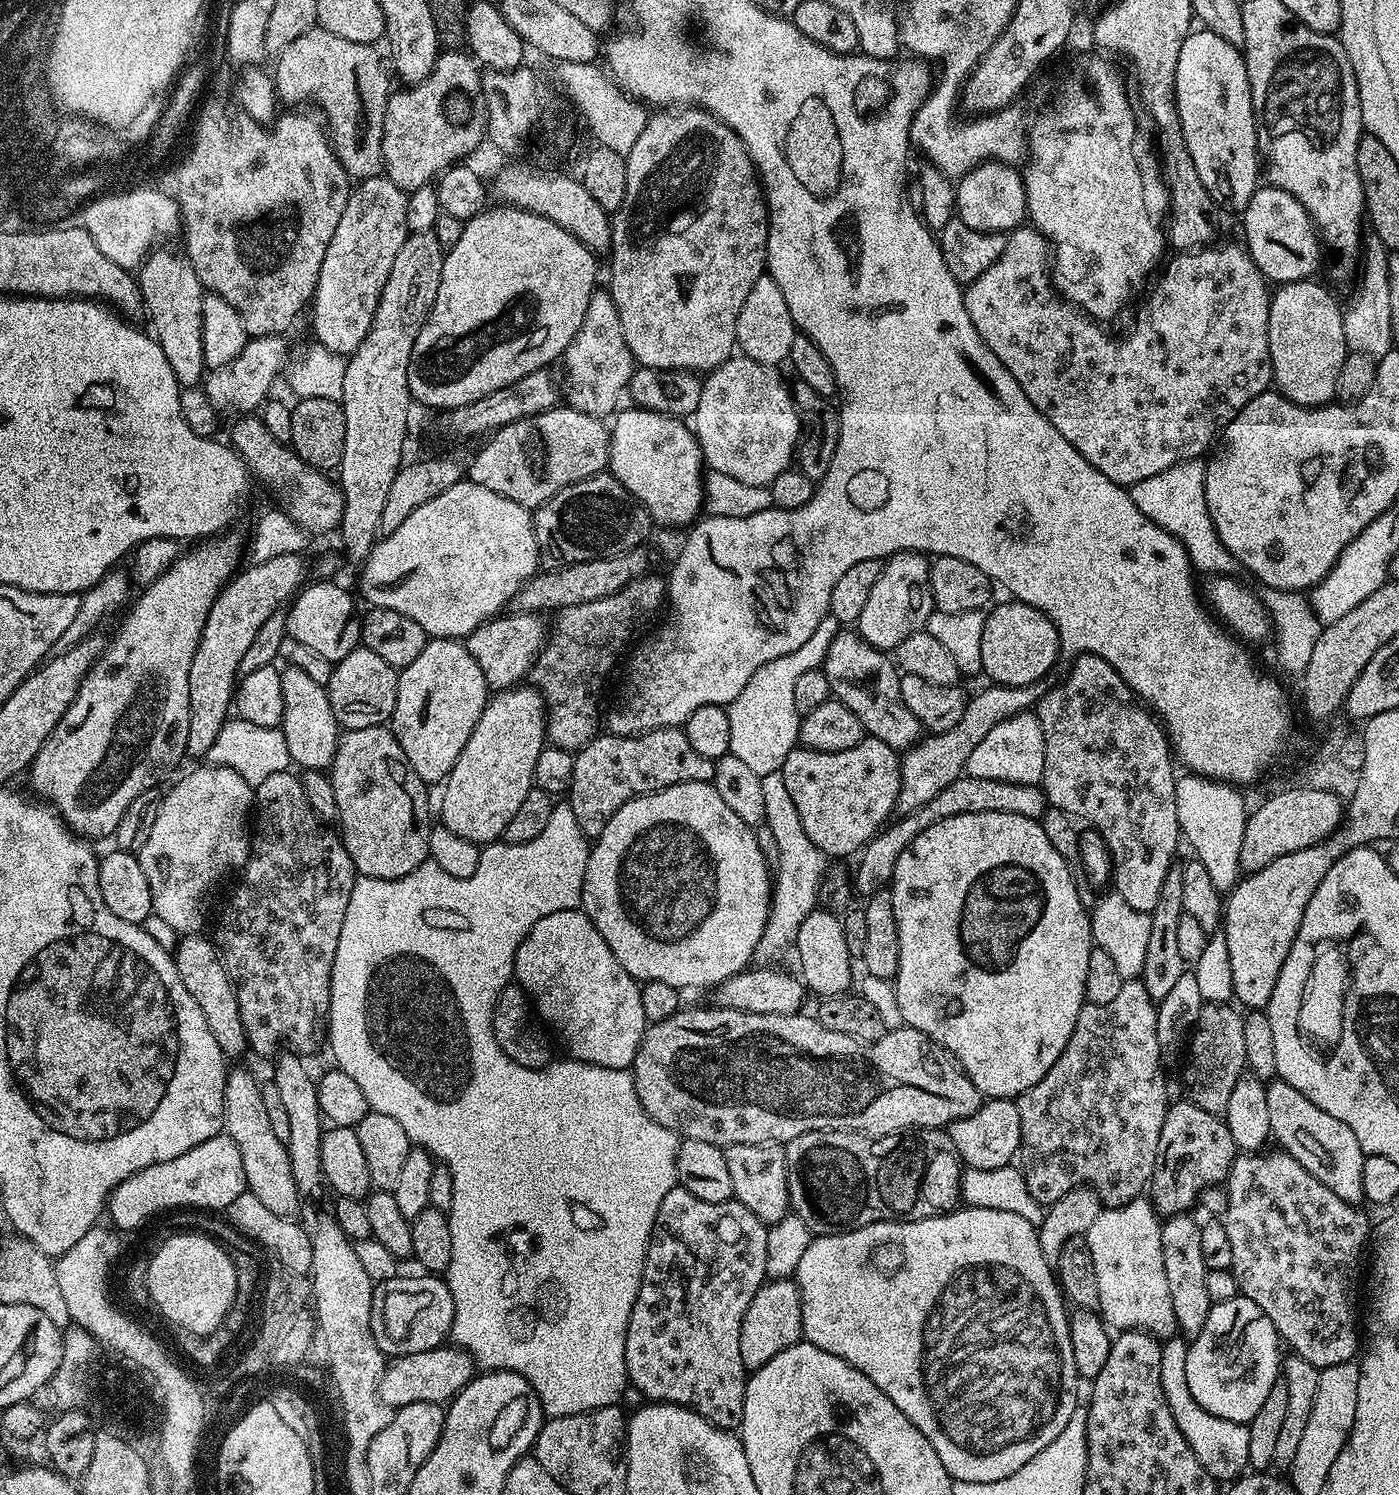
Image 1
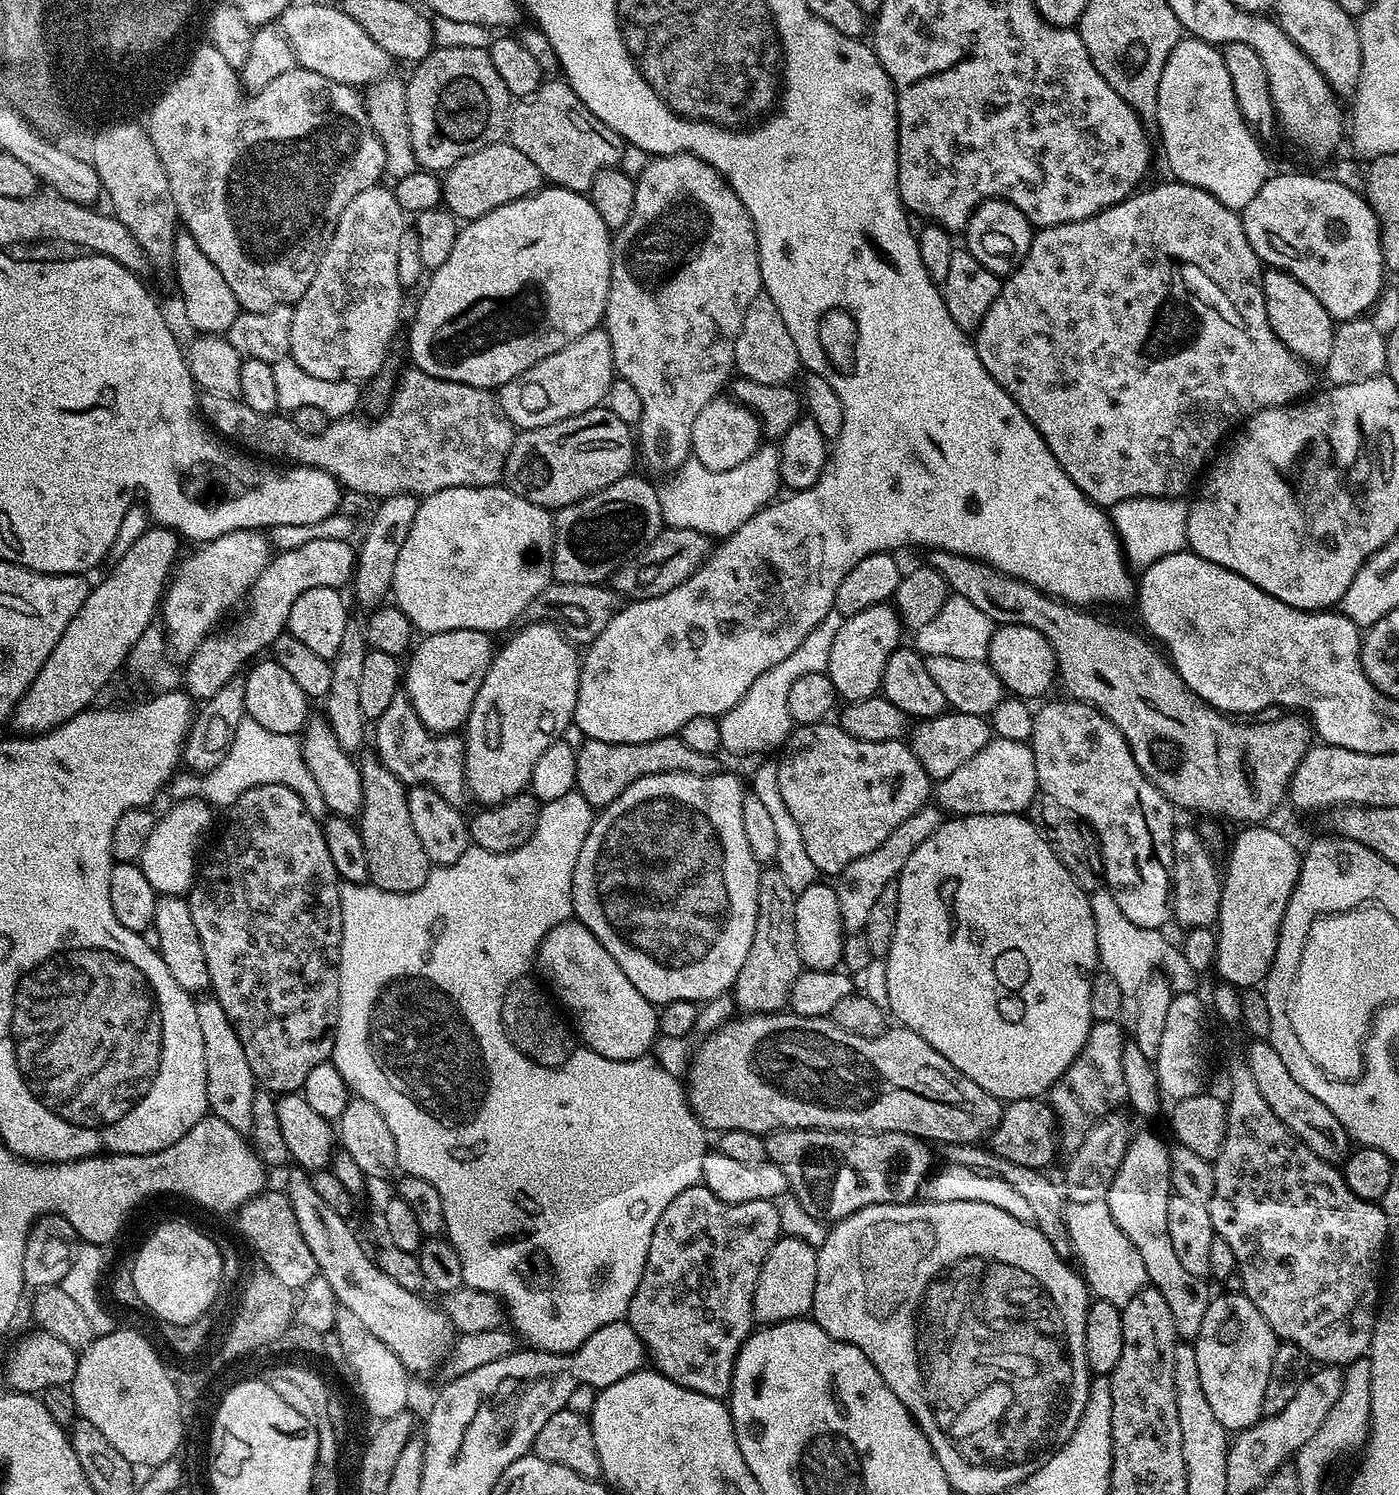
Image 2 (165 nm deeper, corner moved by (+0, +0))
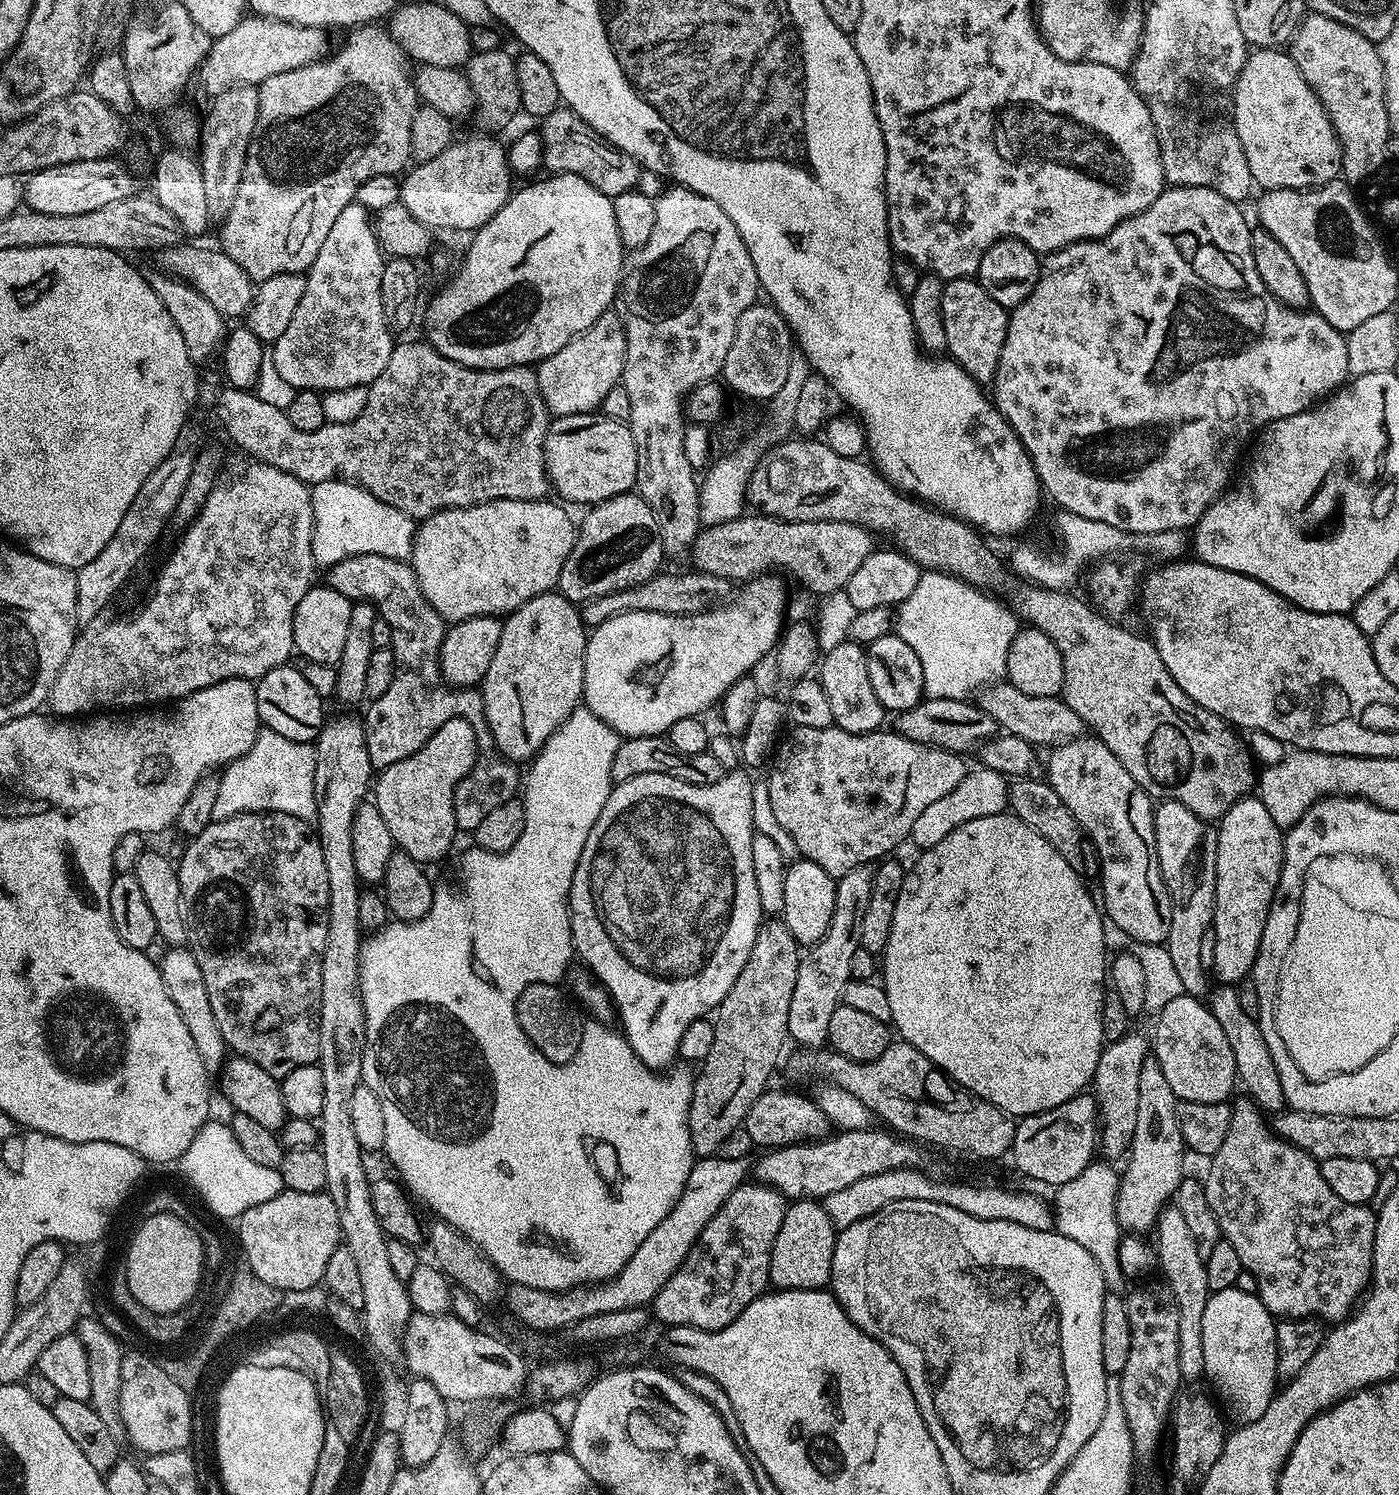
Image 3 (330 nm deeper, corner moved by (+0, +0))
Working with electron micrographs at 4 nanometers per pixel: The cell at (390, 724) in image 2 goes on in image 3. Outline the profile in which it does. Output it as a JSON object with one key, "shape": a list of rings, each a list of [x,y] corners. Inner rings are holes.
{"shape":[[[358,554],[327,569],[326,576],[327,587],[338,590],[338,594],[347,600],[373,604],[377,617],[386,621],[392,631],[391,650],[396,659],[394,682],[390,682],[386,694],[367,705],[368,713],[362,716],[366,754],[370,754],[373,769],[402,762],[402,758],[422,750],[442,722],[450,722],[450,718],[466,718],[466,722],[474,726],[474,734],[478,734],[480,758],[470,774],[458,782],[454,794],[454,818],[461,833],[475,833],[486,814],[491,814],[496,807],[502,806],[502,802],[517,795],[522,784],[522,772],[496,749],[486,722],[483,695],[475,687],[449,686],[440,675],[440,651],[446,621],[434,606],[430,606],[430,602],[426,602],[426,594],[422,594],[422,586],[418,586],[418,578],[408,560],[386,558],[382,554]]]}

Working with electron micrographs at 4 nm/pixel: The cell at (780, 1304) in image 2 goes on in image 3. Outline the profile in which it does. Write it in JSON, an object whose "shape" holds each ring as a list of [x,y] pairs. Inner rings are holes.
{"shape":[[[793,1200],[788,1205],[782,1218],[782,1226],[778,1226],[778,1234],[774,1238],[774,1246],[770,1254],[770,1270],[768,1278],[771,1287],[776,1290],[827,1289],[832,1282],[832,1263],[834,1262],[834,1246],[838,1230],[830,1222],[830,1214],[826,1214],[823,1203],[819,1200]]]}

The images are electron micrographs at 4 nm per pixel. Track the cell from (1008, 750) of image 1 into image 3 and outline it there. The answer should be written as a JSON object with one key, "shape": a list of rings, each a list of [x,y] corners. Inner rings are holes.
{"shape":[[[983,766],[973,767],[964,775],[962,782],[946,794],[946,798],[938,798],[931,806],[926,806],[914,822],[910,844],[916,847],[916,850],[933,848],[950,834],[950,830],[958,830],[966,822],[974,822],[974,818],[986,818],[990,814],[998,814],[1008,808],[1008,786],[1009,781],[1002,774]]]}

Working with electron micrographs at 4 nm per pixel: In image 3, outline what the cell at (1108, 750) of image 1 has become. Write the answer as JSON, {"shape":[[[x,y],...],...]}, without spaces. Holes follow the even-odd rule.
{"shape":[[[1085,734],[1055,745],[1046,756],[1046,783],[1066,802],[1066,810],[1084,829],[1095,855],[1098,857],[1098,880],[1104,883],[1102,908],[1107,919],[1114,922],[1136,944],[1164,944],[1170,934],[1172,903],[1158,866],[1158,854],[1154,842],[1154,800],[1149,796],[1118,758],[1095,735]]]}

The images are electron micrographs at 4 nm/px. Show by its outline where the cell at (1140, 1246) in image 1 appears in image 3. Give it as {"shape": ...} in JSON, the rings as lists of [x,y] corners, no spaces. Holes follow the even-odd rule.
{"shape":[[[1093,1162],[1090,1166],[1086,1166],[1086,1170],[1082,1170],[1082,1174],[1078,1174],[1078,1178],[1059,1185],[1055,1189],[1056,1200],[1054,1199],[1055,1231],[1062,1233],[1066,1238],[1070,1238],[1074,1242],[1078,1242],[1078,1246],[1082,1246],[1082,1250],[1089,1252],[1090,1258],[1094,1258],[1094,1262],[1098,1262],[1098,1270],[1102,1270],[1105,1289],[1112,1294],[1123,1293],[1125,1291],[1124,1283],[1126,1283],[1122,1266],[1119,1265],[1119,1246],[1122,1239],[1122,1229],[1115,1212],[1120,1177],[1121,1173],[1117,1170],[1115,1172],[1110,1165]]]}

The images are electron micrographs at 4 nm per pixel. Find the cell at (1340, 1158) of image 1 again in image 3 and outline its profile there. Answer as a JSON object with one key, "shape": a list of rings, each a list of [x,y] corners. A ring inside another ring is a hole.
{"shape":[[[1217,983],[1209,991],[1206,1003],[1214,1014],[1218,1026],[1222,1026],[1226,1039],[1230,1041],[1230,1051],[1234,1053],[1234,1066],[1239,1087],[1241,1089],[1244,1087],[1248,1091],[1245,1092],[1247,1099],[1253,1100],[1259,1105],[1261,1111],[1268,1114],[1279,1113],[1285,1107],[1285,1103],[1277,1066],[1274,1065],[1269,1047],[1266,1046],[1266,1038],[1260,1029],[1259,1019],[1246,1014],[1246,1009],[1242,1006],[1239,987]]]}

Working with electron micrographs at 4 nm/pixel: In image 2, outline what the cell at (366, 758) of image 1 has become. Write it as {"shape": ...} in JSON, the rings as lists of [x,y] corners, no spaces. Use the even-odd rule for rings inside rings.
{"shape":[[[368,754],[365,760],[359,761],[362,778],[362,806],[358,817],[358,827],[362,842],[366,846],[366,858],[370,858],[369,881],[387,892],[413,892],[426,882],[430,871],[430,861],[426,850],[422,850],[422,841],[410,823],[410,806],[408,805],[408,788],[375,755]]]}

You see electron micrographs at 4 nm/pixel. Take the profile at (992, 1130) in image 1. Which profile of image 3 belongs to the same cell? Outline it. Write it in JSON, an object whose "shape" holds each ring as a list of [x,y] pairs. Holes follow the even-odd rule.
{"shape":[[[1081,1094],[1017,1123],[1010,1161],[1024,1176],[1040,1184],[1059,1186],[1078,1178],[1094,1162],[1100,1139],[1100,1117],[1095,1095]]]}

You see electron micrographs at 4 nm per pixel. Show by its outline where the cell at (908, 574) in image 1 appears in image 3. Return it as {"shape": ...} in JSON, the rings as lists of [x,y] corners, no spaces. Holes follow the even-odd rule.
{"shape":[[[845,642],[834,646],[834,650],[823,653],[818,664],[818,679],[826,698],[830,698],[830,714],[835,727],[850,734],[866,734],[877,731],[886,719],[882,702],[870,686],[870,670],[866,670],[867,651],[855,642]]]}

